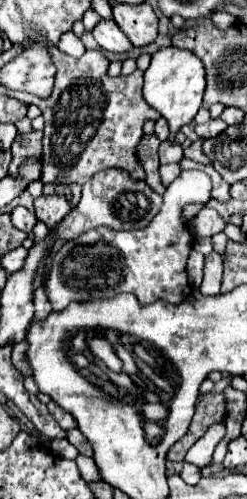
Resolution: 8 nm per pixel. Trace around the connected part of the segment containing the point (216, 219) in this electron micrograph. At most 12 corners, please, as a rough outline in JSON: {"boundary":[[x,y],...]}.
{"boundary":[[204,206],[190,222],[196,238],[224,230],[220,214]]}

